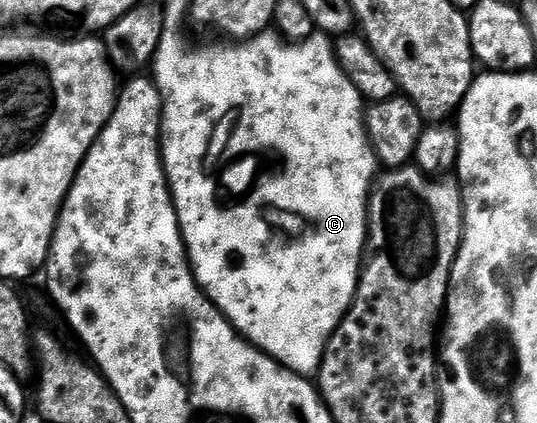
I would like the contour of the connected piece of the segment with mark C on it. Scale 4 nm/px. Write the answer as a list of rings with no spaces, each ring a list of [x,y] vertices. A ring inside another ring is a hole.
[[[276,31],[260,32],[243,39],[222,40],[217,45],[200,45],[195,49],[188,45],[182,34],[169,32],[154,58],[154,80],[160,96],[164,98],[164,111],[160,115],[164,174],[169,177],[172,173],[256,173],[256,165],[264,165],[264,173],[256,173],[256,181],[234,181],[234,197],[182,197],[180,201],[200,203],[177,203],[180,233],[184,236],[184,248],[188,251],[188,263],[192,266],[196,282],[217,309],[232,322],[236,332],[292,372],[312,375],[319,370],[332,332],[340,326],[340,320],[348,314],[348,308],[356,298],[356,286],[360,283],[362,262],[366,257],[368,206],[378,177],[376,153],[368,139],[366,101],[345,75],[333,38],[325,32],[317,31],[304,41],[285,39]]]

